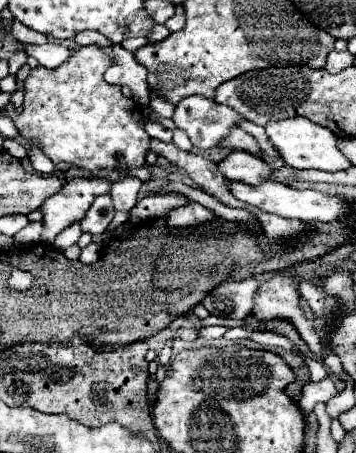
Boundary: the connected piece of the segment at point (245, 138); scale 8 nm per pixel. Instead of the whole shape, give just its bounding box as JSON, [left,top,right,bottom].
[220,128,262,158]

